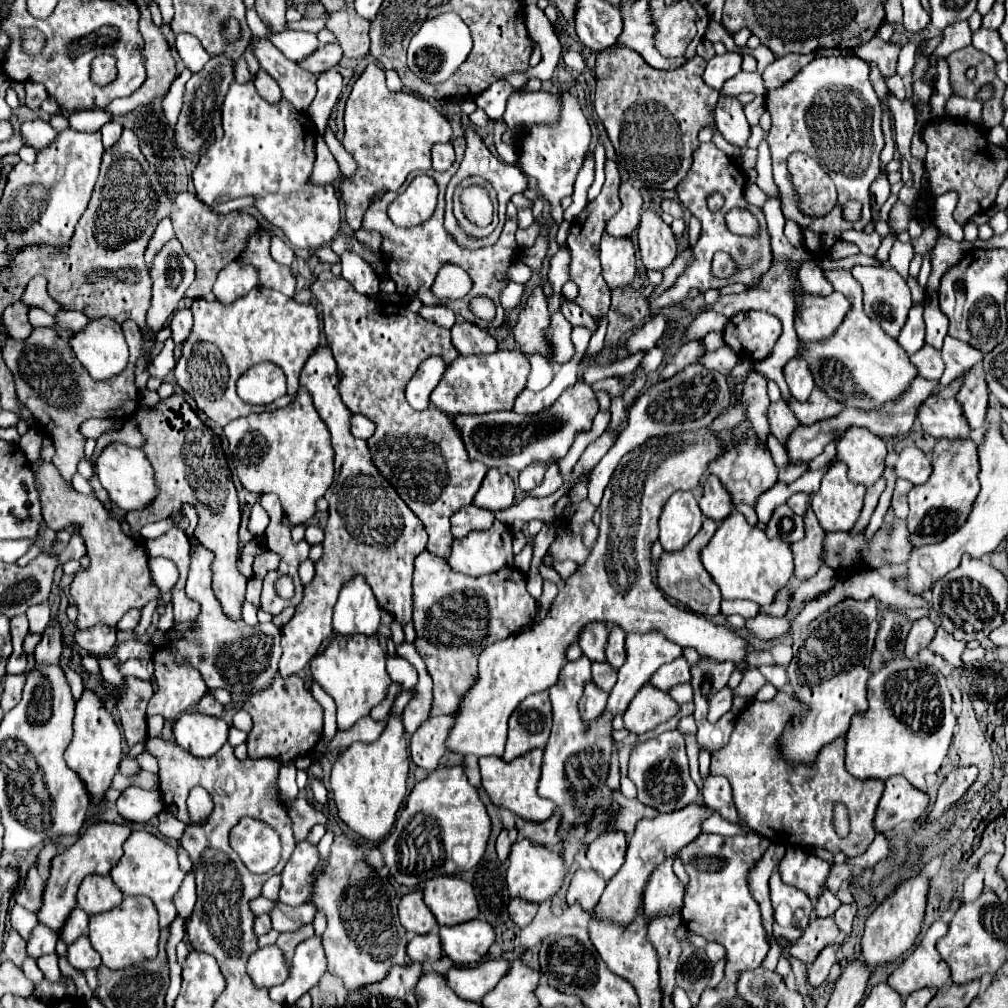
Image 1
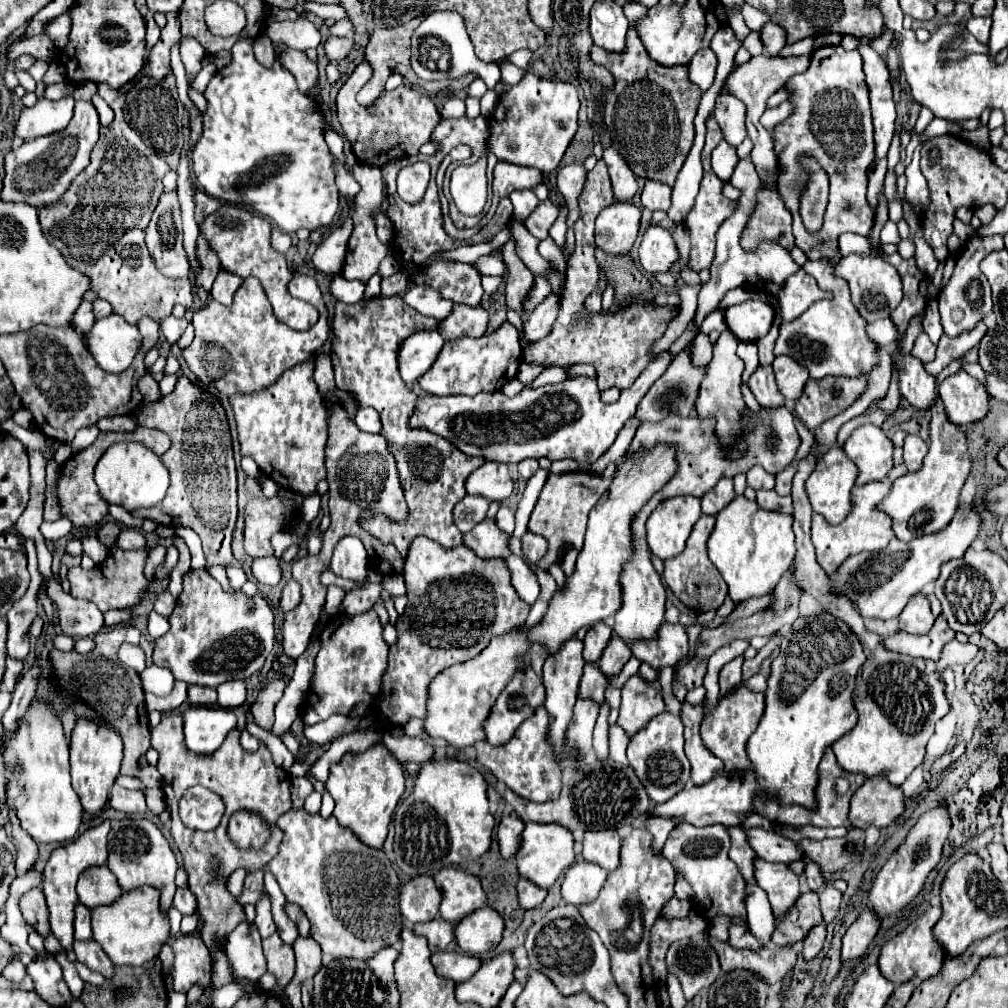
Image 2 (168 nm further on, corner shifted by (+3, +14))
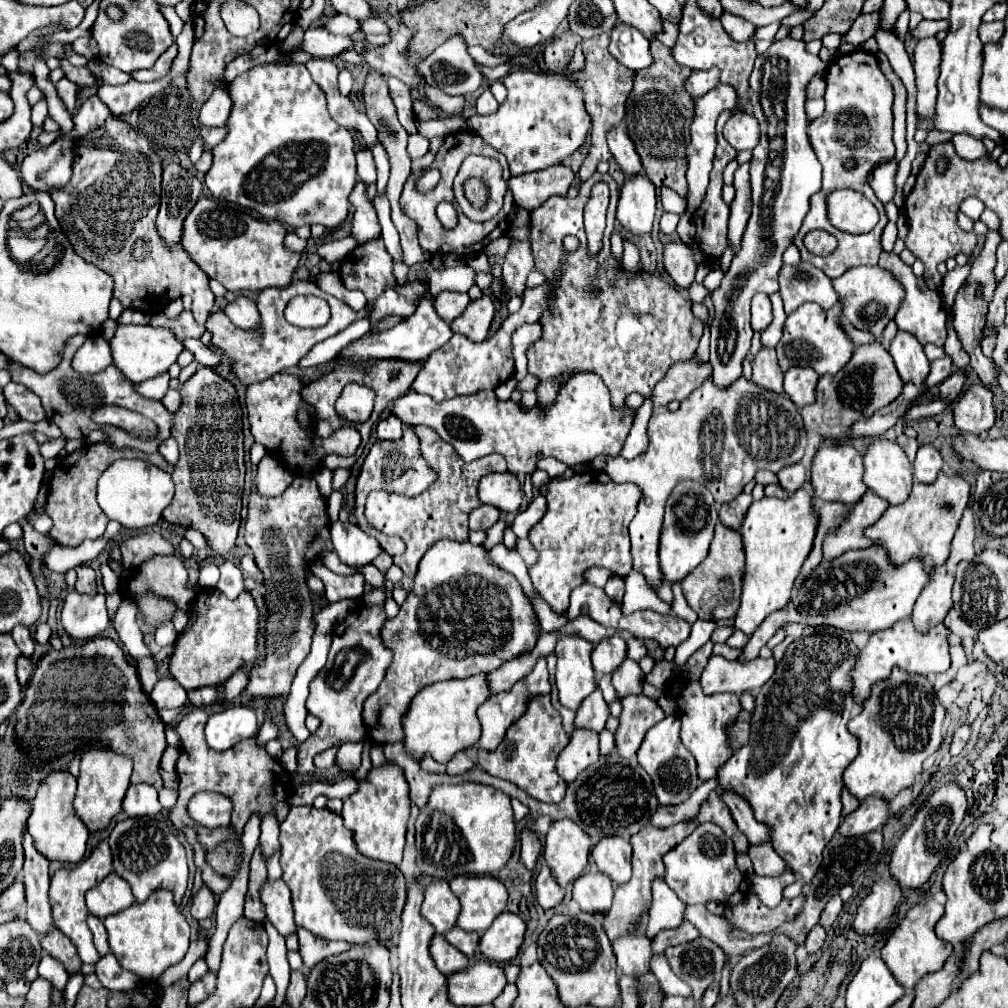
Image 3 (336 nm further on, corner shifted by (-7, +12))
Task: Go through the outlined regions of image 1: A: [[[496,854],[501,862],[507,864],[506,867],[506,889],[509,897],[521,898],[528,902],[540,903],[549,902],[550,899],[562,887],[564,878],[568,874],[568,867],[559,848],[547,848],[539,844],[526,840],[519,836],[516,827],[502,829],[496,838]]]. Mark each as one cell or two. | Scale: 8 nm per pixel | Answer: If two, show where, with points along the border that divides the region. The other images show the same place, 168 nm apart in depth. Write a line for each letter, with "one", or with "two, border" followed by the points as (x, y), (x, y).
A: two, border (519, 836), (509, 848), (507, 863)

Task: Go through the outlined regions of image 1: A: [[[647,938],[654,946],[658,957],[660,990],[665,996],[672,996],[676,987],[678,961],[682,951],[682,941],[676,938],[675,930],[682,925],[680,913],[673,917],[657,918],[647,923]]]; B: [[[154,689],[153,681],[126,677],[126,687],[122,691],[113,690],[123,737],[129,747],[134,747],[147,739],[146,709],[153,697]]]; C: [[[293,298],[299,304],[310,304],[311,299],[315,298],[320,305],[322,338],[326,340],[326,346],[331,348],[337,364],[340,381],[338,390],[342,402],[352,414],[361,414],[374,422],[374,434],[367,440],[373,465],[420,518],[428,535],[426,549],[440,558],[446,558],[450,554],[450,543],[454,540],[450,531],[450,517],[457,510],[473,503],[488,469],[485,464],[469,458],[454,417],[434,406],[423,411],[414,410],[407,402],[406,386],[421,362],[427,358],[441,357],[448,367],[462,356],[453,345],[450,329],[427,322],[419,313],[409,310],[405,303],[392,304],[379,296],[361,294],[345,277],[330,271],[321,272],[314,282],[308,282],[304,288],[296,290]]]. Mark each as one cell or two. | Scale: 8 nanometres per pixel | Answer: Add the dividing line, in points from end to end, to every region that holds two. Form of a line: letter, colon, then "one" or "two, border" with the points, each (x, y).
A: one
B: one
C: one

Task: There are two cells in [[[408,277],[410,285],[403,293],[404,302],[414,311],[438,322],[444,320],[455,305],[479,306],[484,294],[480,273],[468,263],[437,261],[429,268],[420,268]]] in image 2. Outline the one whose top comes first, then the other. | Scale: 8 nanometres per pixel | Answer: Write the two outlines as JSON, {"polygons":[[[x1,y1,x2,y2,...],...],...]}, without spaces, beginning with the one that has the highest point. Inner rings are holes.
{"polygons":[[[437,261,408,277,410,284,438,289,443,298,455,305,479,306,484,294,480,273,468,263]],[[410,284,403,293,403,299,414,311,438,322,444,320,455,306,450,300,443,298,438,289,429,285]]]}

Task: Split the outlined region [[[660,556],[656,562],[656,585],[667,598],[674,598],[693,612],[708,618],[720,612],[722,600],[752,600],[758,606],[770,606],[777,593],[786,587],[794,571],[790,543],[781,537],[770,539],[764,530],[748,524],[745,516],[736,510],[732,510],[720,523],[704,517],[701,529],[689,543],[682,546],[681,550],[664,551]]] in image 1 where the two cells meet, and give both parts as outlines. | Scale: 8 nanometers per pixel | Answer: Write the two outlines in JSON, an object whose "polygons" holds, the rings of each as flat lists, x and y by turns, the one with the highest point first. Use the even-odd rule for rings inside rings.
{"polygons":[[[736,510,718,523,715,535,701,549,700,559,705,571,717,583,722,600,752,600,764,607,773,604,794,571,790,543,781,537,770,539,764,530,748,524,745,516]],[[704,517,701,529,697,535,689,541,689,543,682,546,681,550,674,552,664,551,661,554,657,564,657,582,656,585,660,588,666,597,674,598,685,605,688,609,696,612,704,617,713,618,713,616,720,612,720,605,722,602,720,590,718,590,717,583,711,578,709,572,703,568,701,563,700,553,701,549,709,543,712,536,718,528,718,522,713,519]]]}

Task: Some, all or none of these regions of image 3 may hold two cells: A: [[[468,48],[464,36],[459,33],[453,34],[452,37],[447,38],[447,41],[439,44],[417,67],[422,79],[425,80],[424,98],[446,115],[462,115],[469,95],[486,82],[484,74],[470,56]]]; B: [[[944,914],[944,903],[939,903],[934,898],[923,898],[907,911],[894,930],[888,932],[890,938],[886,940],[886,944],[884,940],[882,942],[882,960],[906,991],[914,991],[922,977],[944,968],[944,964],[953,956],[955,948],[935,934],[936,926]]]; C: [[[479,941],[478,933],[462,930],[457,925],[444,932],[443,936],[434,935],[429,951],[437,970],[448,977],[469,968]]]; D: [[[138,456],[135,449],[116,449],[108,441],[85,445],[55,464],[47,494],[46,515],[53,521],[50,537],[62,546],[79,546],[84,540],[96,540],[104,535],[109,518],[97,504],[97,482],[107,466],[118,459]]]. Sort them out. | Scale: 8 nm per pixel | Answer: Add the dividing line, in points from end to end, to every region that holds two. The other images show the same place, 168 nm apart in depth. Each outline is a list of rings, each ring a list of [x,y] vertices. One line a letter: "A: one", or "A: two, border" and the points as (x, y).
A: two, border (425, 81), (439, 87), (446, 93), (468, 96)
B: one
C: two, border (441, 936), (456, 948), (471, 960)
D: one

